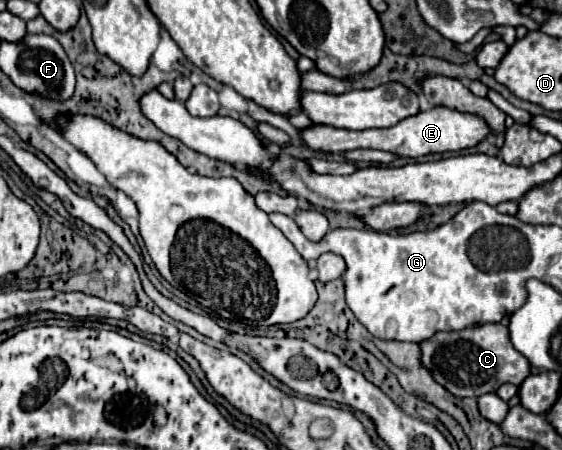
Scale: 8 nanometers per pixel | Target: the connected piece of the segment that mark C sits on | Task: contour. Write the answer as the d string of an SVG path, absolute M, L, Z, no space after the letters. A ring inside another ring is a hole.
M481 324L459 332L441 332L431 340L421 342L421 350L423 366L429 368L433 378L455 396L483 396L495 392L505 382L521 386L531 372L529 360L513 348L509 328L503 324Z

